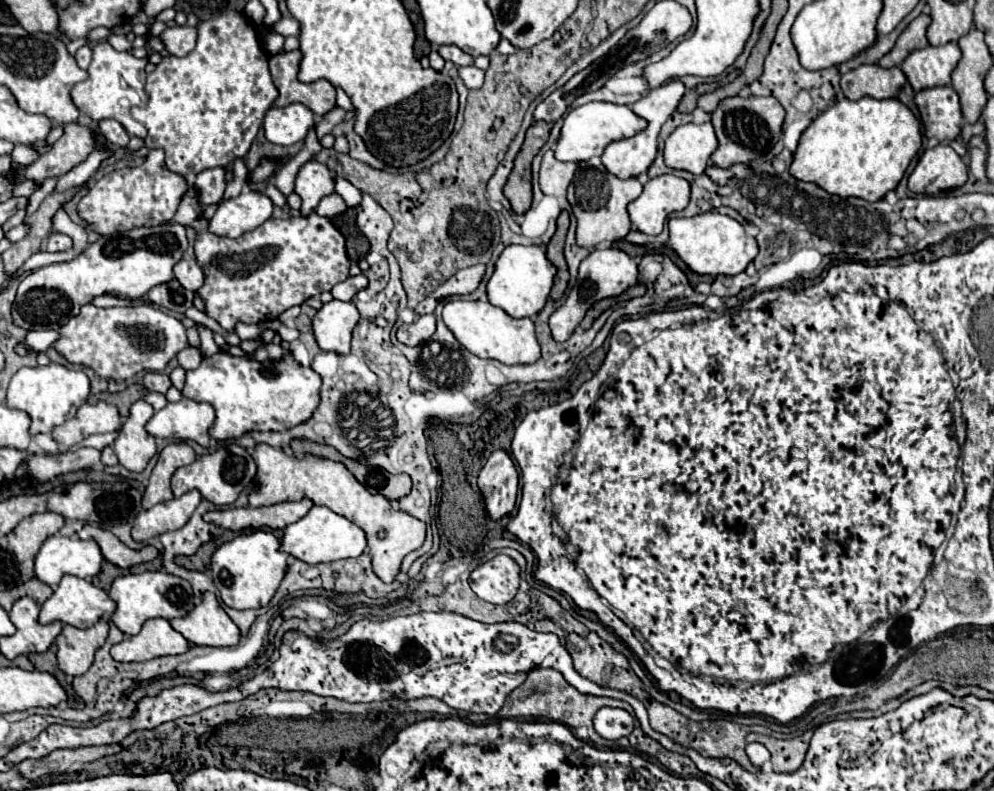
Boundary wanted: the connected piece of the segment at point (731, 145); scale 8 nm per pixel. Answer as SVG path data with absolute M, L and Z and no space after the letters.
M731 96L731 98L721 100L721 104L717 106L717 110L711 116L713 116L715 134L719 140L719 148L713 152L711 160L713 160L713 164L727 168L727 166L733 166L739 162L747 164L763 154L767 154L775 146L775 142L779 140L785 110L779 104L779 100L773 96L769 96L769 98Z

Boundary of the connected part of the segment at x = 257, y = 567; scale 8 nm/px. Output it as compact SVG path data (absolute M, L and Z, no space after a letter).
M255 530L249 534L239 534L215 550L211 562L211 578L227 606L239 610L261 608L269 604L275 590L279 588L287 570L287 558L289 554L279 548L279 540L273 532Z

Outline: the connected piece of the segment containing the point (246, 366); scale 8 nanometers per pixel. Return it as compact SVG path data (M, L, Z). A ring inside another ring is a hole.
M217 352L201 360L199 368L187 372L183 396L209 402L215 408L215 424L209 434L215 440L239 438L253 430L287 430L305 422L319 404L321 376L301 366L291 354L281 360L257 362L253 354L233 358Z

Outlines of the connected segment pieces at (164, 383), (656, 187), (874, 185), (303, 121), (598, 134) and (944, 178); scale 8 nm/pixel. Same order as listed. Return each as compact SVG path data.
M147 372L147 374L143 376L143 386L145 386L147 390L165 394L165 392L171 388L171 380L169 380L167 374L161 374L161 372Z
M663 174L643 186L639 198L629 206L629 218L635 230L659 234L671 212L679 212L689 204L689 182L673 174Z
M865 96L861 100L841 100L827 108L823 114L819 114L807 130L801 134L799 146L793 154L793 164L789 172L805 182L815 182L829 194L837 194L841 198L857 196L867 202L881 200L889 190L895 190L899 180L903 178L911 158L921 148L921 126L915 114L899 100L887 98L887 100L875 100L871 96Z
M291 104L285 108L273 106L265 114L263 130L265 130L265 138L271 144L289 146L301 142L313 124L315 124L315 116L303 104Z
M589 102L579 108L573 108L565 120L563 128L555 146L555 158L561 162L585 162L593 156L601 156L605 146L621 140L635 136L647 126L647 122L631 112L629 106L619 106L619 104L609 104L609 102Z
M947 144L925 150L909 176L909 190L915 194L939 194L967 182L967 166Z

